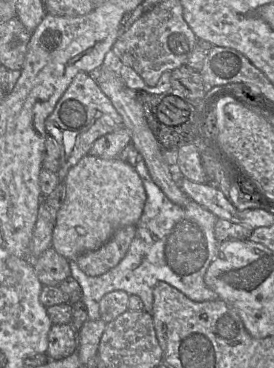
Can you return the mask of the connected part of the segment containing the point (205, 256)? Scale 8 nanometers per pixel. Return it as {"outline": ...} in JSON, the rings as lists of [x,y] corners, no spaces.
{"outline":[[[139,157],[134,167],[145,188],[146,201],[142,215],[136,224],[136,234],[124,258],[118,265],[100,276],[89,276],[79,268],[75,260],[69,261],[71,276],[82,288],[81,300],[87,307],[88,319],[90,320],[100,318],[100,301],[103,296],[118,290],[140,297],[144,304],[143,310],[152,314],[153,288],[159,281],[170,284],[195,302],[212,301],[219,298],[204,281],[206,270],[217,255],[218,241],[215,237],[214,228],[218,217],[193,200],[189,201],[185,206],[179,206],[169,200],[151,178],[143,158]]]}

